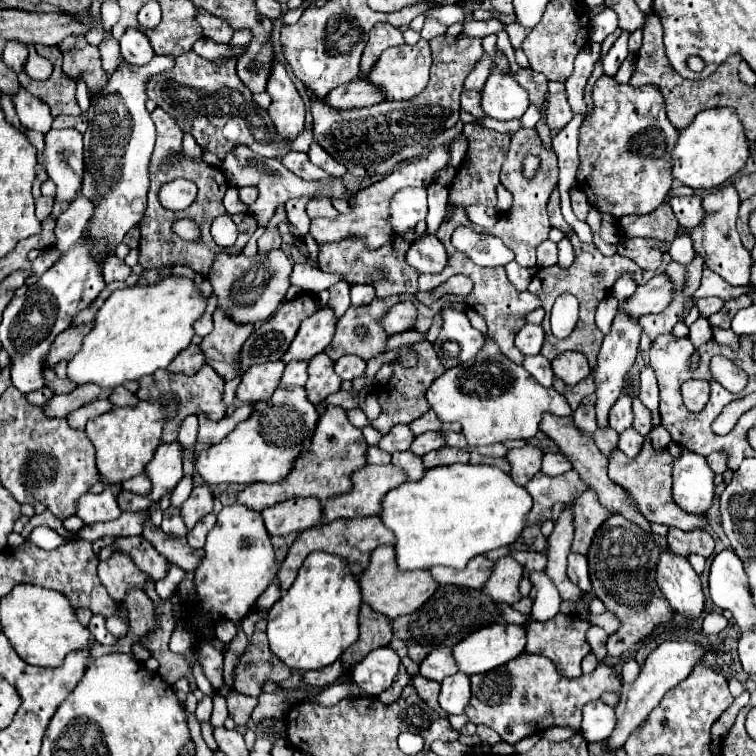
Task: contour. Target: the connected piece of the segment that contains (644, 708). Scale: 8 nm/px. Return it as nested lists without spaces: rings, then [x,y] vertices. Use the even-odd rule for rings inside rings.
[[[664,641],[664,643],[660,643],[648,655],[648,659],[646,659],[646,663],[644,663],[638,679],[632,681],[632,683],[622,683],[622,689],[618,693],[620,701],[614,707],[618,723],[616,723],[616,729],[612,731],[612,735],[604,741],[604,747],[608,751],[616,751],[616,749],[624,747],[628,735],[646,721],[648,713],[662,701],[664,693],[668,693],[674,685],[678,685],[680,681],[684,681],[688,677],[690,669],[700,661],[700,657],[702,657],[704,651],[706,649],[702,645],[688,643],[688,641]]]

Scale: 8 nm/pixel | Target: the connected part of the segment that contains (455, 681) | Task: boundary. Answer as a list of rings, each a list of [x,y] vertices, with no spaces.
[[[454,673],[442,681],[438,703],[446,713],[464,713],[470,701],[470,677],[466,673]]]

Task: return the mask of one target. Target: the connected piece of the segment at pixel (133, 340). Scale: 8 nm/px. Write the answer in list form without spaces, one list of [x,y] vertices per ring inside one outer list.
[[[166,277],[154,285],[134,285],[114,291],[96,313],[92,331],[84,337],[82,349],[68,361],[66,377],[76,385],[94,383],[114,389],[126,381],[138,381],[158,369],[166,369],[172,359],[190,345],[192,323],[204,313],[206,301],[192,279]]]

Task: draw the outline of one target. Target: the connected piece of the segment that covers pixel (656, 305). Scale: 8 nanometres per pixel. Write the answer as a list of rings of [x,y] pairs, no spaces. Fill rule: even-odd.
[[[654,275],[650,281],[638,285],[632,297],[622,303],[626,313],[640,317],[646,313],[660,313],[672,301],[672,283],[664,275]]]

